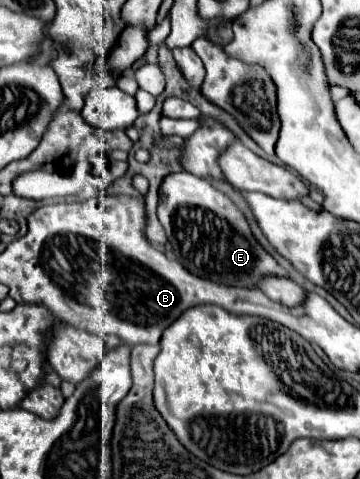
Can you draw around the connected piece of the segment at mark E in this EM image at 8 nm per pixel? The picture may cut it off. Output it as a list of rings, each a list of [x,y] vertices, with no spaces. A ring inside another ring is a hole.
[[[191,173],[167,175],[159,189],[157,217],[173,245],[177,261],[193,275],[217,285],[257,287],[263,277],[287,277],[287,271],[257,243],[243,211],[211,183]]]

